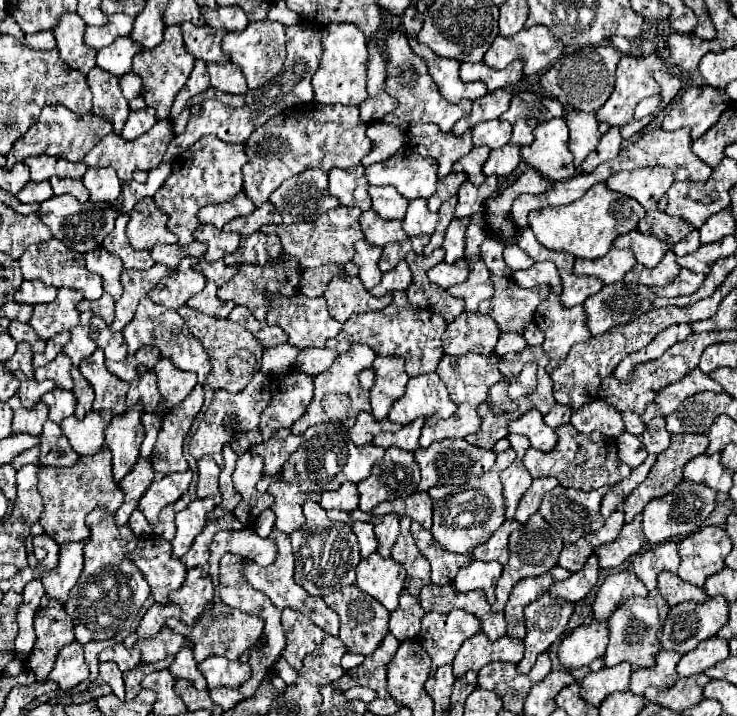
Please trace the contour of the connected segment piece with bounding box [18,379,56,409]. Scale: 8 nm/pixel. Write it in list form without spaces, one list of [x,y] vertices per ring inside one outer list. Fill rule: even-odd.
[[[22,379],[20,389],[18,389],[18,397],[20,397],[22,405],[26,405],[28,409],[32,409],[40,401],[40,397],[44,393],[52,391],[54,387],[56,387],[54,381],[42,381],[40,383],[40,381],[26,381],[26,379]]]

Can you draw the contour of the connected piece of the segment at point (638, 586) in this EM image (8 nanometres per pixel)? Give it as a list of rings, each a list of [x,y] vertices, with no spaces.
[[[622,571],[622,573],[608,575],[604,579],[604,583],[600,585],[596,599],[592,603],[594,621],[606,623],[610,619],[610,615],[620,607],[620,603],[624,603],[626,599],[636,597],[636,595],[644,597],[644,595],[648,595],[648,589],[634,573]]]

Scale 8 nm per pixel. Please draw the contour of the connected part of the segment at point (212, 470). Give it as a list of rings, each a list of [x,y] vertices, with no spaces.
[[[204,457],[198,461],[198,487],[196,487],[196,495],[200,499],[212,497],[216,501],[216,505],[220,505],[222,495],[218,489],[218,475],[220,475],[220,467],[216,465],[216,461],[212,461],[212,457]]]

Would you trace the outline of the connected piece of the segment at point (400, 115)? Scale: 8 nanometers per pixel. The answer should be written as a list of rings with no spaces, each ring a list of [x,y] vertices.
[[[392,33],[386,39],[386,53],[388,53],[388,77],[386,77],[386,91],[398,99],[398,107],[394,113],[388,117],[382,117],[382,121],[396,125],[398,129],[412,129],[418,123],[436,123],[442,131],[452,131],[452,125],[462,119],[464,115],[470,113],[472,103],[462,101],[462,103],[448,103],[444,97],[438,93],[436,83],[432,81],[426,65],[422,63],[420,57],[416,57],[408,45],[408,39],[404,33]]]

